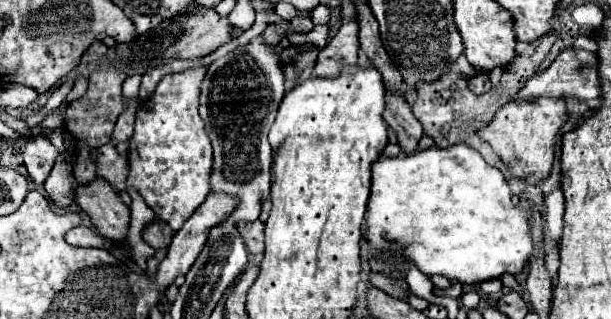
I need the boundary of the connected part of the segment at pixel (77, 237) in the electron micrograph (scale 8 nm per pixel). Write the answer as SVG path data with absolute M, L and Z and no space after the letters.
M77 226L71 232L67 232L65 240L71 246L93 246L93 248L103 248L103 242L105 242L105 238L95 234L91 228L83 228L83 226Z

